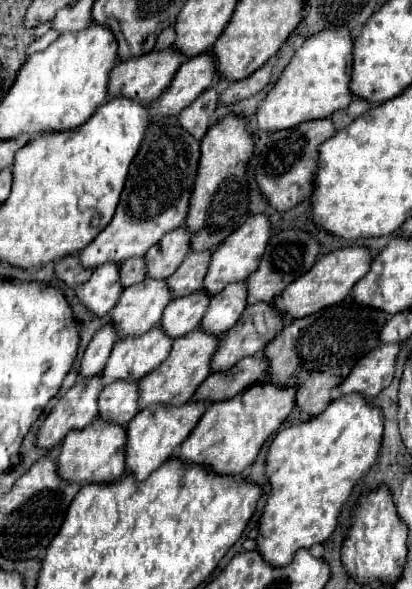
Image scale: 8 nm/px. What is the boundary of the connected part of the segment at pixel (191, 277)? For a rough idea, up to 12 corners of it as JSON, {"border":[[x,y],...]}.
{"border":[[189,252],[167,278],[173,298],[201,290],[211,252]]}

